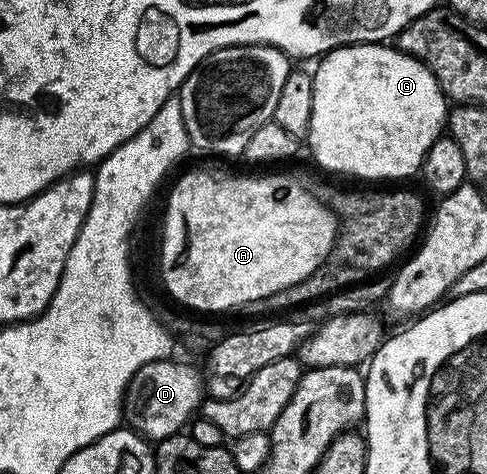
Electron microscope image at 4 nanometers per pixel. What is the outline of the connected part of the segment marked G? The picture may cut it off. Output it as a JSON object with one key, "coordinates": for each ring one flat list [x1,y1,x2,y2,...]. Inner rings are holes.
{"coordinates":[[388,43,343,45,331,49,315,62,314,111,306,145,312,148,312,157,332,173,345,173,348,177,361,177,364,181,400,181,403,177,416,177,426,151,445,132,449,102,440,84,434,79,423,61]]}

